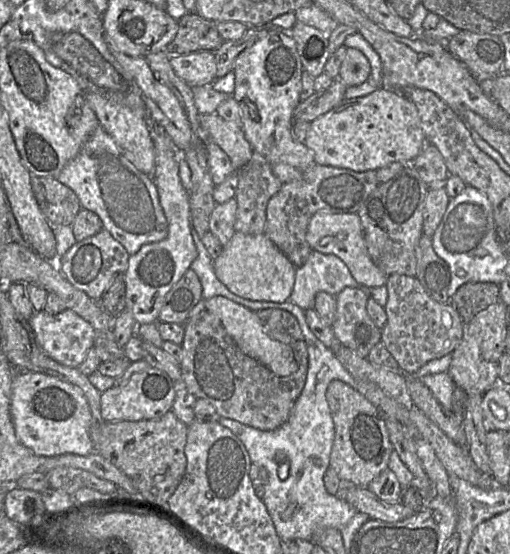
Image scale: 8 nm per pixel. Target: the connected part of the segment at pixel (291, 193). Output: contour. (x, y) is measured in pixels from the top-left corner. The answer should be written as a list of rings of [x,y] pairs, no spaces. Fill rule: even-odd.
[[[314,163],[298,179],[283,183],[266,208],[265,235],[296,267],[303,266],[312,249],[306,240],[311,217],[318,211],[332,214],[357,213],[379,185],[376,171],[356,172]]]

